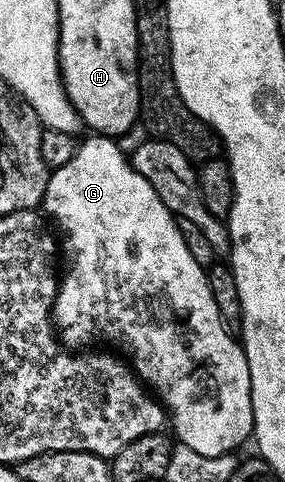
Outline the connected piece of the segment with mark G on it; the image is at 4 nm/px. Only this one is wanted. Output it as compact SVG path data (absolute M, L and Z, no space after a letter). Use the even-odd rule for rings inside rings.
M101 134L91 135L91 140L82 140L79 143L77 150L74 151L74 156L68 162L64 162L64 166L60 166L59 168L53 169L50 174L50 181L48 182L48 186L46 187L46 193L44 194L44 198L41 202L41 207L43 209L46 208L45 215L49 217L51 221L52 219L58 223L57 231L60 233L62 231L62 236L66 239L66 248L70 251L70 269L65 269L64 275L61 277L60 283L58 285L58 293L56 294L56 298L54 299L54 310L52 313L52 323L56 329L57 335L60 337L63 345L67 349L70 350L82 350L87 346L93 345L90 344L93 340L107 340L110 344L118 344L117 351L121 353L123 357L128 361L131 368L134 369L139 380L145 382L148 385L149 391L153 393L155 397L160 401L167 417L169 427L174 427L173 435L176 437L178 435L177 443L181 445L183 448L187 448L188 450L196 450L196 454L204 454L205 456L224 456L230 453L233 453L234 448L238 448L241 446L245 440L249 441L251 439L253 430L254 430L254 415L252 414L252 394L250 393L250 371L248 370L248 362L246 361L246 351L243 350L241 343L237 339L234 340L232 337L231 329L227 328L225 324L222 322L222 315L220 314L220 310L216 306L216 302L214 301L214 295L212 294L212 290L210 289L210 285L208 283L207 273L204 271L203 265L200 265L196 262L196 258L192 258L192 254L188 254L188 246L184 242L184 238L182 237L182 229L180 227L179 221L176 219L174 213L169 212L168 209L164 206L164 202L160 198L160 194L156 194L156 190L152 190L152 186L148 182L148 178L144 178L138 171L134 169L133 164L130 163L127 153L124 151L121 152L118 149L119 141L117 139L111 138L109 136L104 136Z

